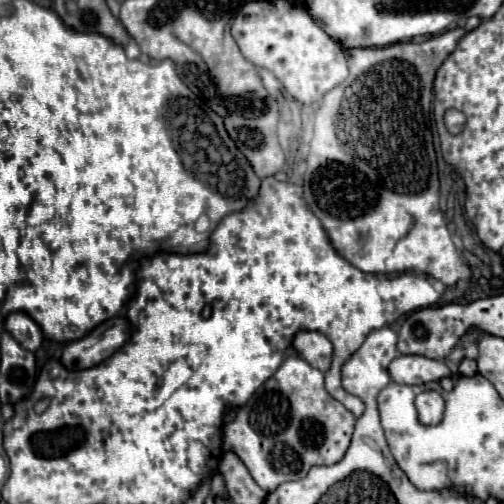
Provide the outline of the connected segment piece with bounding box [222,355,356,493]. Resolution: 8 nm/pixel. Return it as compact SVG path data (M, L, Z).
M292 355L282 361L278 371L238 409L236 417L224 425L222 449L232 451L248 467L252 479L264 491L274 491L280 483L302 479L312 465L334 465L350 447L354 431L354 415L324 389L324 373L310 367L302 357Z

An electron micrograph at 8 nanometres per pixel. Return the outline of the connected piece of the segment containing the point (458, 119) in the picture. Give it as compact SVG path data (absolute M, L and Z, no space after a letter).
M450 109L450 111L446 111L446 115L444 115L444 123L446 123L446 127L448 127L448 131L450 133L460 133L462 131L462 127L464 127L464 115L460 113L460 111L456 111L456 109Z

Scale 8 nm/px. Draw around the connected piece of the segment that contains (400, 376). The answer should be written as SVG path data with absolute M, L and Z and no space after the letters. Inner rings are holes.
M400 355L388 365L392 381L402 385L424 385L430 381L440 381L450 377L450 369L444 361L426 359L420 355Z

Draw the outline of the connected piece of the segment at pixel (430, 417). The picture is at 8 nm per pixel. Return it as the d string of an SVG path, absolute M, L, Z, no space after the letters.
M424 391L416 397L416 409L424 425L438 425L444 417L444 399L436 391Z

